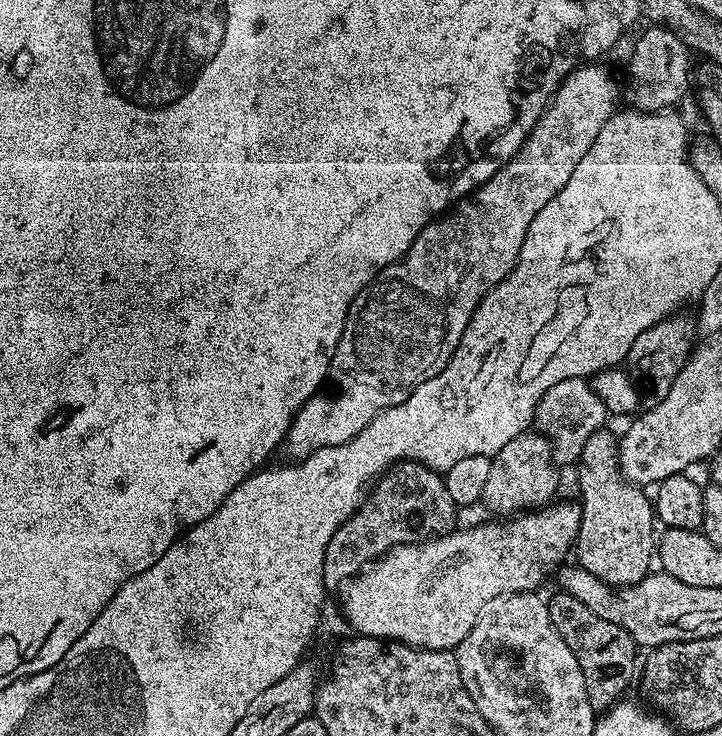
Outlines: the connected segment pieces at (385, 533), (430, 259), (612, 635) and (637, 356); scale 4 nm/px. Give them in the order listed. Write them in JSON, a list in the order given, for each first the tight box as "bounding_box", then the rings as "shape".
[{"bounding_box":[324,462,458,589],"shape":[[[397,462],[371,485],[360,508],[338,530],[324,551],[325,589],[339,589],[399,544],[419,544],[433,536],[445,536],[457,527],[458,506],[450,498],[444,477],[433,468],[415,462]]]},{"bounding_box":[283,62,622,461],"shape":[[[600,62],[581,64],[569,76],[565,76],[556,93],[548,101],[548,109],[542,114],[542,118],[538,118],[534,130],[530,130],[530,134],[526,138],[526,142],[518,150],[518,154],[514,154],[514,158],[510,162],[502,165],[498,170],[498,174],[494,174],[494,178],[490,178],[483,186],[464,197],[459,204],[453,204],[447,212],[425,224],[424,229],[418,234],[418,238],[414,238],[407,256],[397,263],[385,266],[376,275],[376,279],[371,284],[367,284],[352,299],[352,304],[348,307],[348,313],[346,314],[342,338],[338,338],[336,353],[332,359],[332,364],[328,368],[327,381],[324,387],[319,392],[315,392],[298,410],[298,414],[292,419],[292,425],[287,436],[284,437],[283,447],[288,448],[289,454],[293,456],[289,457],[293,461],[304,460],[320,448],[350,442],[350,438],[357,436],[379,412],[386,410],[390,406],[398,406],[402,402],[406,402],[406,398],[410,398],[410,394],[415,388],[422,386],[422,382],[435,378],[448,365],[454,350],[458,346],[458,342],[462,338],[462,334],[466,330],[466,326],[470,322],[470,318],[474,314],[474,310],[482,302],[482,298],[487,292],[494,290],[494,286],[501,284],[514,270],[514,266],[518,262],[518,254],[522,250],[522,242],[526,242],[526,230],[530,230],[530,222],[534,222],[534,214],[538,214],[538,210],[542,210],[542,206],[546,206],[546,202],[550,202],[550,198],[554,198],[554,194],[558,194],[558,190],[562,190],[562,186],[566,186],[566,182],[570,182],[570,174],[574,174],[574,169],[578,167],[578,162],[582,162],[586,150],[590,150],[590,146],[594,146],[594,138],[598,138],[598,130],[602,130],[604,123],[610,117],[616,115],[618,111],[616,103],[621,103],[622,88],[619,83],[616,85],[611,70],[603,68],[602,65],[603,63]]]},{"bounding_box":[547,590,638,714],"shape":[[[556,590],[553,596],[547,597],[550,610],[550,622],[558,630],[558,634],[570,646],[574,658],[578,658],[578,666],[582,670],[582,678],[586,678],[586,694],[590,698],[590,706],[603,714],[625,695],[624,692],[632,684],[632,675],[637,675],[638,645],[630,638],[622,626],[614,626],[614,622],[606,622],[606,618],[598,618],[594,610],[588,609],[578,598],[574,598],[563,590]]]},{"bounding_box":[627,310,698,409],"shape":[[[684,310],[677,311],[662,322],[650,326],[650,330],[642,330],[642,334],[634,338],[634,346],[630,346],[627,363],[636,367],[634,376],[642,389],[642,404],[645,409],[653,408],[659,400],[666,398],[666,394],[670,394],[674,378],[678,378],[682,366],[694,351],[694,345],[698,340],[696,322],[686,313]]]}]

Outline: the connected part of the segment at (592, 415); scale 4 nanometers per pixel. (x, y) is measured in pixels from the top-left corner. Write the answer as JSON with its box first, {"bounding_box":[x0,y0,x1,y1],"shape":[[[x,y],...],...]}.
{"bounding_box":[534,378,606,466],"shape":[[[566,378],[562,382],[558,382],[558,386],[550,386],[550,390],[546,390],[546,394],[542,394],[542,398],[536,403],[534,424],[543,435],[551,440],[553,461],[560,466],[563,464],[575,465],[582,454],[582,446],[586,446],[586,438],[590,438],[590,434],[605,427],[604,418],[606,419],[606,411],[602,399],[595,394],[591,383],[584,378]]]}

